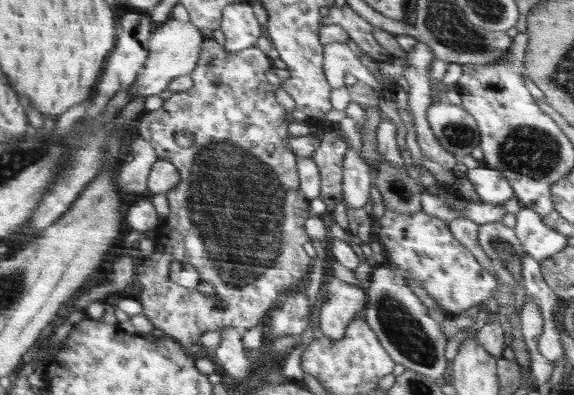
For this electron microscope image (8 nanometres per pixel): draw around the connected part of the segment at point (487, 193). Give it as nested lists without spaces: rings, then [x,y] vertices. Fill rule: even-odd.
[[[479,165],[468,170],[468,180],[482,202],[501,206],[513,197],[513,185],[510,180],[495,168]]]

